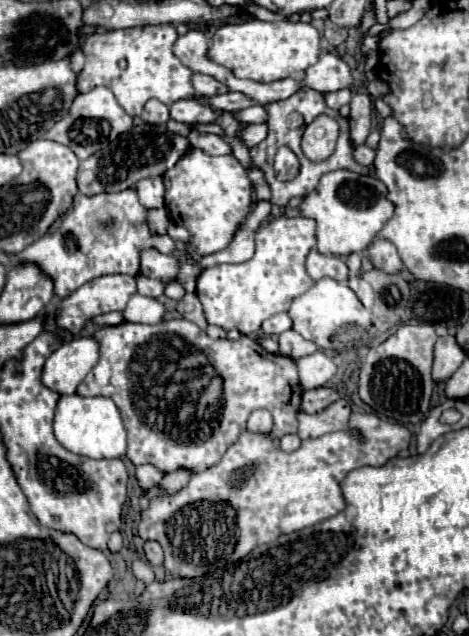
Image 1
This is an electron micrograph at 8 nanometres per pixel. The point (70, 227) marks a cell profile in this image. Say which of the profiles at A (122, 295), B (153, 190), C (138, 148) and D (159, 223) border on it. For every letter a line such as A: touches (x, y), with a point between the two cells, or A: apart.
A: touches (98, 277)
B: touches (139, 199)
C: touches (105, 192)
D: touches (151, 226)

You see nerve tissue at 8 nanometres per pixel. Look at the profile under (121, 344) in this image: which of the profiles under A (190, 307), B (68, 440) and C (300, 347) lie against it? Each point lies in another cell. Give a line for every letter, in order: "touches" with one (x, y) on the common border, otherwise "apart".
A: touches (194, 323)
B: touches (117, 409)
C: touches (288, 356)

